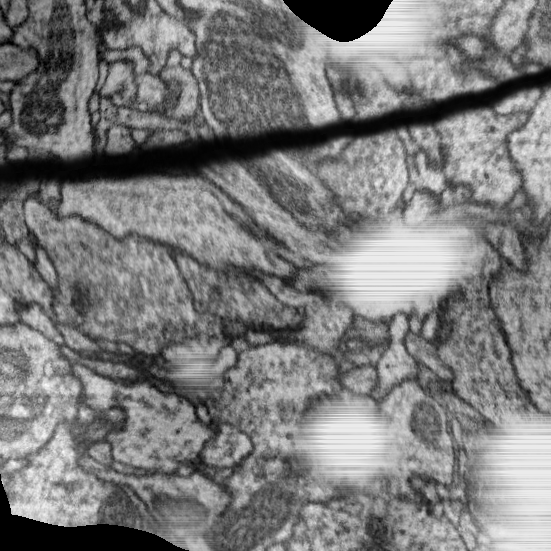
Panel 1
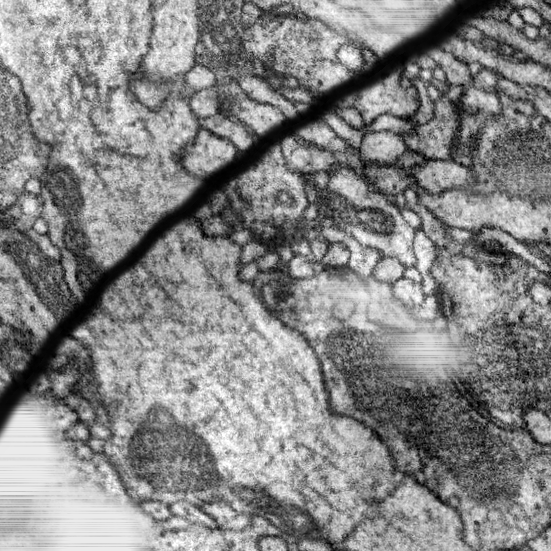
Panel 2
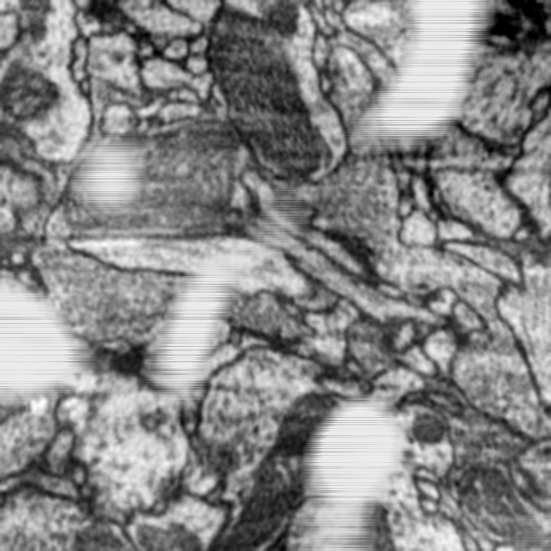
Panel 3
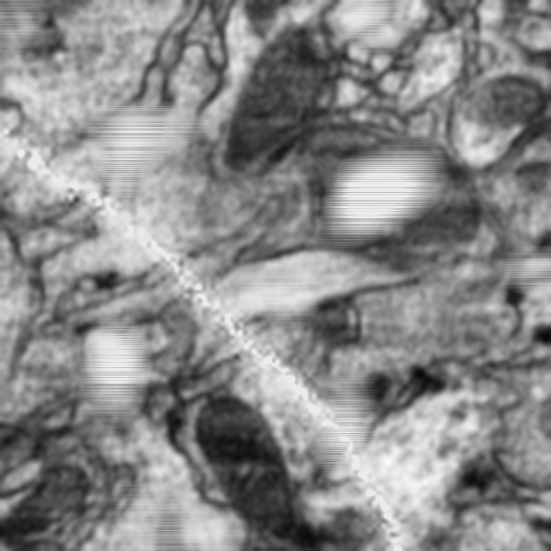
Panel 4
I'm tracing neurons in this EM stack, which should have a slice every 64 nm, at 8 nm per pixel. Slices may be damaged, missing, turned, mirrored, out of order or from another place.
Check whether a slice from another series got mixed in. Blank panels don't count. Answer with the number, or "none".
2

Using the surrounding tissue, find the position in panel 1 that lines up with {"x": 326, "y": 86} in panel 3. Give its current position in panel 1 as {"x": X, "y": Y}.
{"x": 343, "y": 108}

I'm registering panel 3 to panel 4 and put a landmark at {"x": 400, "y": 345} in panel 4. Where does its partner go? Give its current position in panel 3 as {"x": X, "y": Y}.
{"x": 158, "y": 320}

